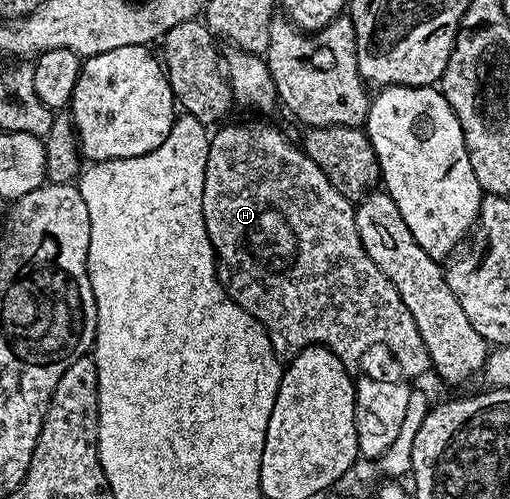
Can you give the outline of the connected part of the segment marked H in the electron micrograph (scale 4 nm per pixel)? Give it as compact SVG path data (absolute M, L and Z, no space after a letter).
M224 123L216 131L220 132L211 136L209 158L205 166L205 186L201 198L205 226L215 251L215 267L219 270L219 280L223 283L223 288L229 294L229 298L233 298L233 302L237 302L237 306L241 306L246 312L253 314L253 318L257 318L257 322L261 322L261 326L269 334L269 342L273 346L273 350L280 358L295 356L300 350L308 348L311 344L322 344L329 351L336 352L343 361L352 362L351 360L361 359L374 344L384 344L395 355L400 370L404 372L400 373L404 377L412 378L411 376L423 376L426 372L430 373L432 367L429 350L425 350L425 346L421 342L421 334L417 330L405 302L401 302L393 282L389 282L389 278L385 278L385 274L381 274L381 270L377 270L377 266L369 258L369 254L365 254L365 246L361 246L361 238L355 232L356 205L331 185L329 178L325 178L325 174L321 174L317 162L313 162L313 158L309 158L296 141L294 144L285 133L278 132L273 125L231 123Z

